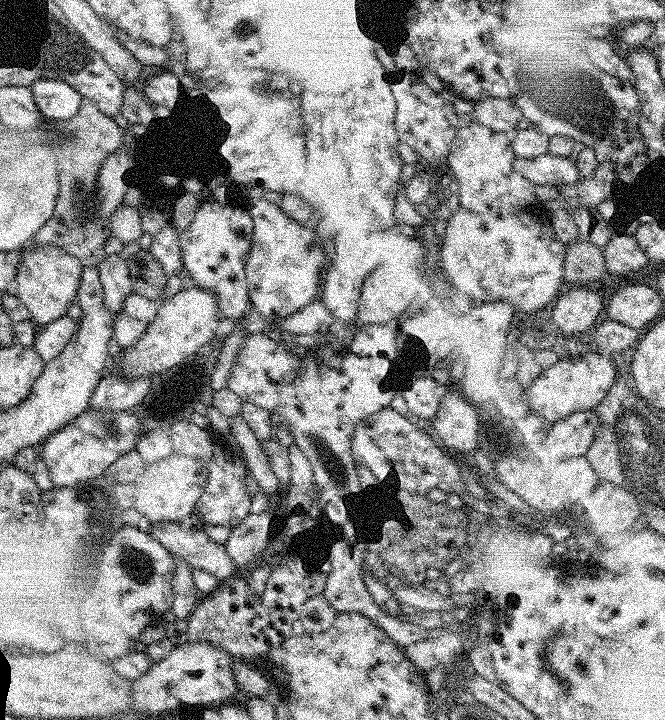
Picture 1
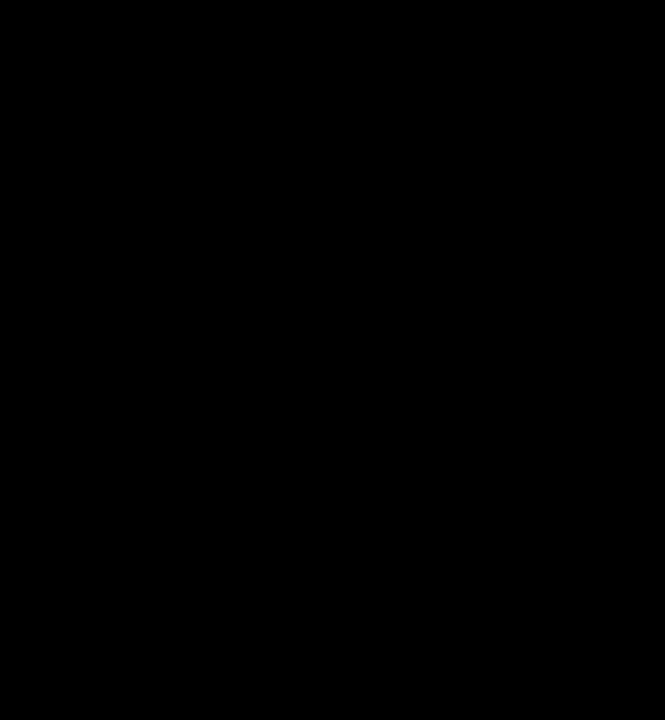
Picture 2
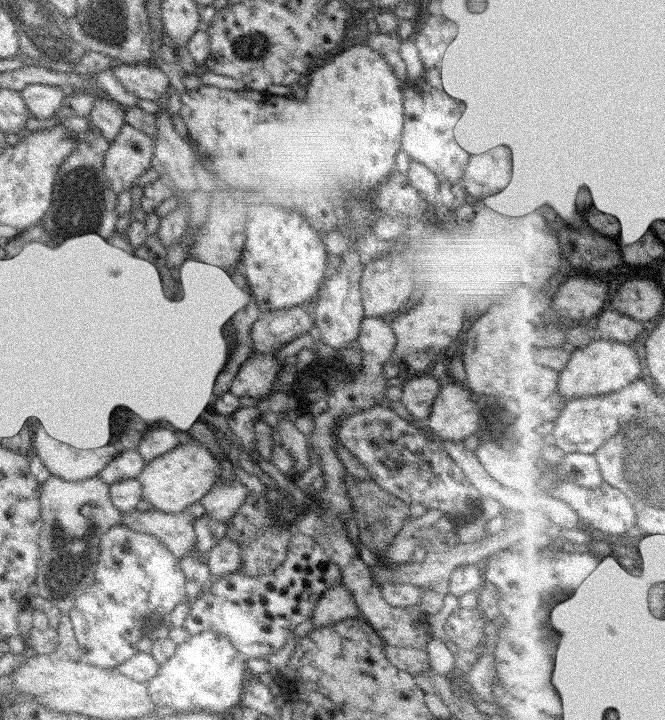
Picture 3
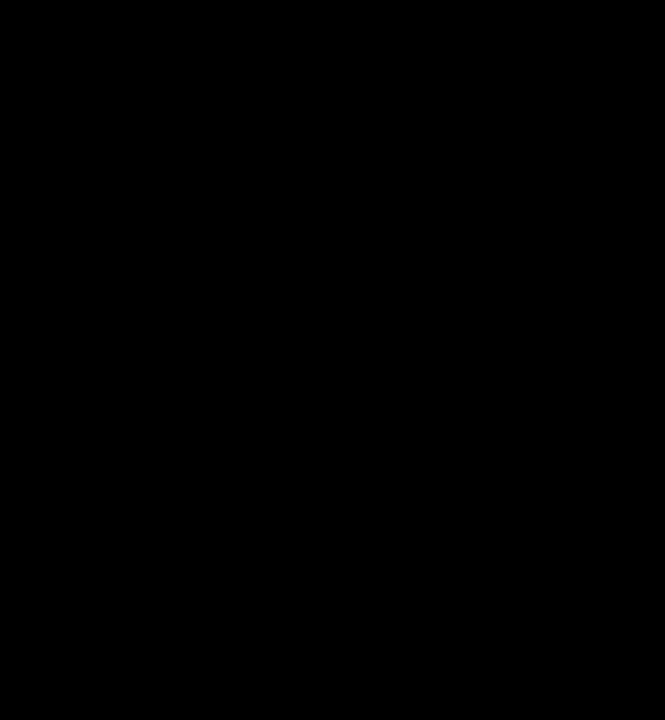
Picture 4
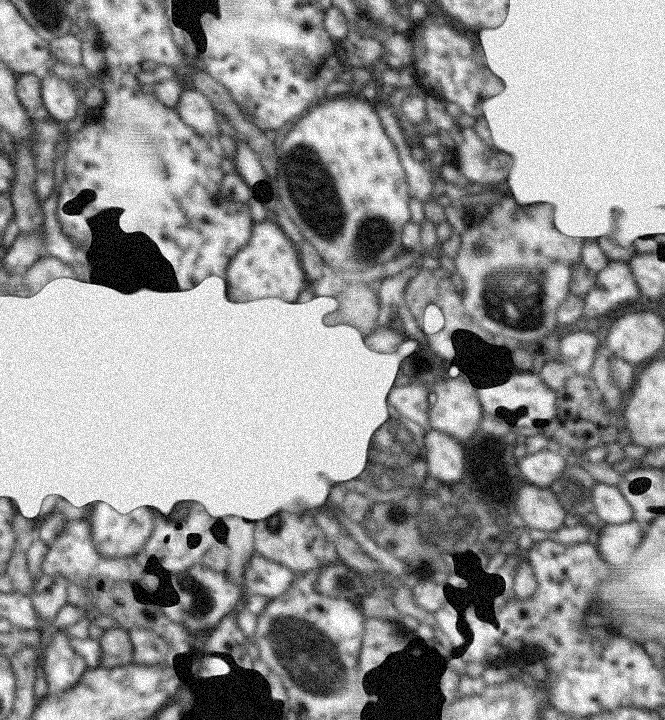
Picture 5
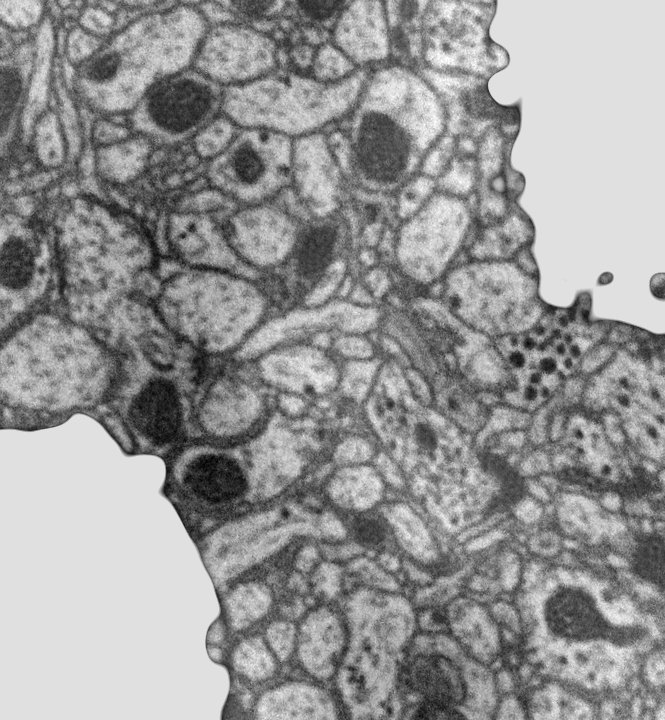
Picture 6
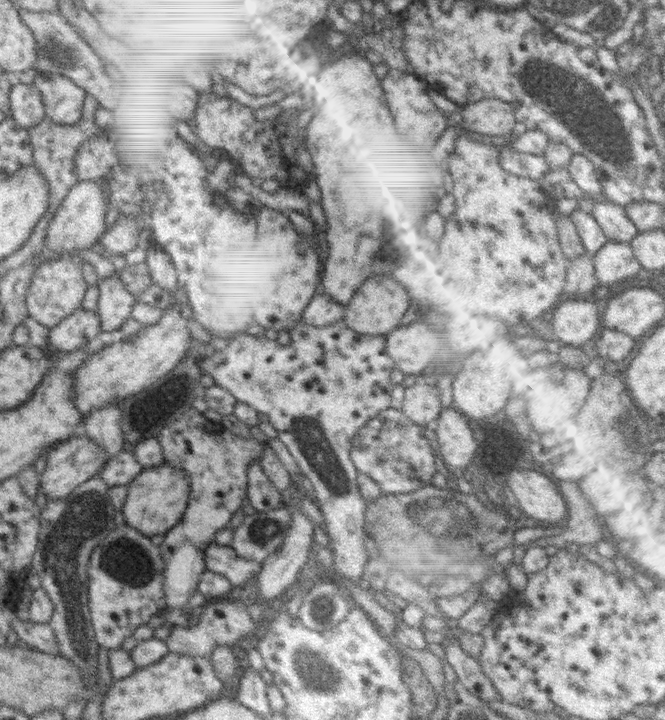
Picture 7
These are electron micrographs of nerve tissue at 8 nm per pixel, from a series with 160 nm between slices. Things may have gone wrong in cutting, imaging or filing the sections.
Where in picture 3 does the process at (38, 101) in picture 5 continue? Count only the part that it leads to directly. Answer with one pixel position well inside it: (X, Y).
(9, 111)

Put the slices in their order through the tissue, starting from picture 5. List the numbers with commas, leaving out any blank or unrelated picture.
5, 7, 1, 3, 6

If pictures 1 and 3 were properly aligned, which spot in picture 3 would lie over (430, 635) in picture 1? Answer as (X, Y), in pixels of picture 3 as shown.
(424, 636)

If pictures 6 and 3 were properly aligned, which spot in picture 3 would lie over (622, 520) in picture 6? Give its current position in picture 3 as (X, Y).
(474, 669)

